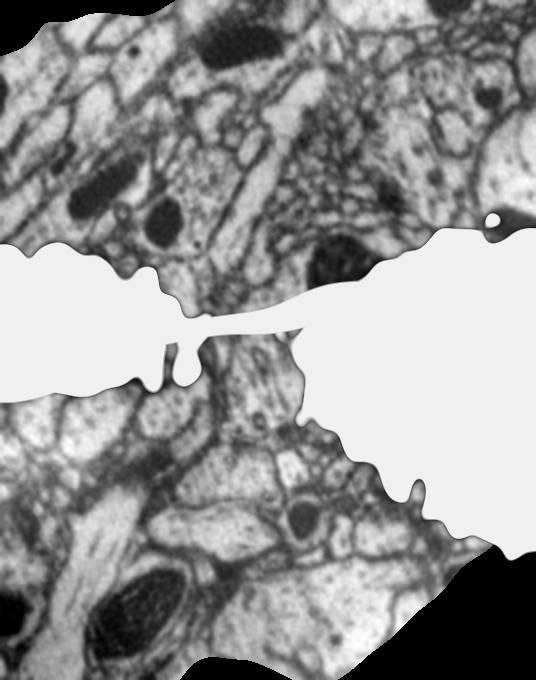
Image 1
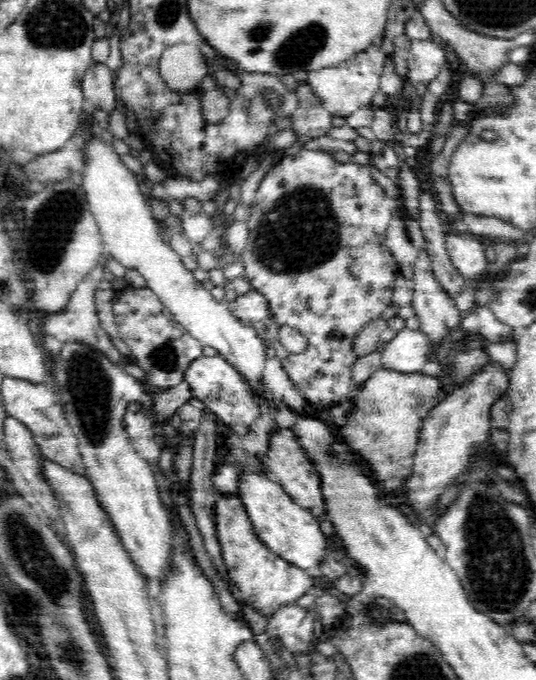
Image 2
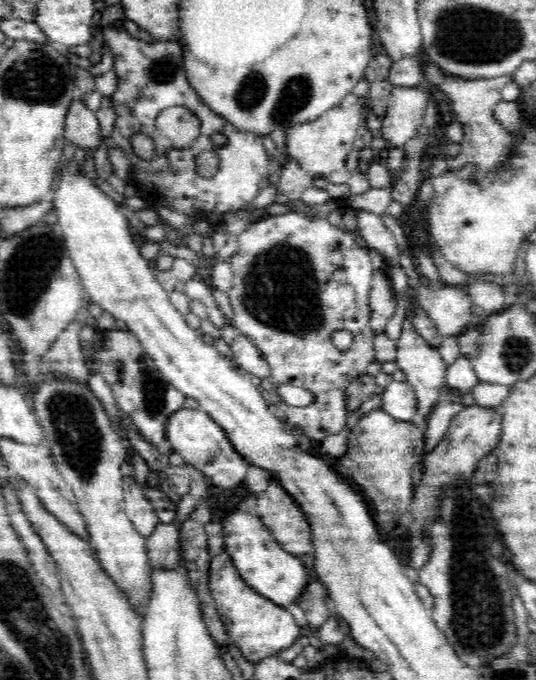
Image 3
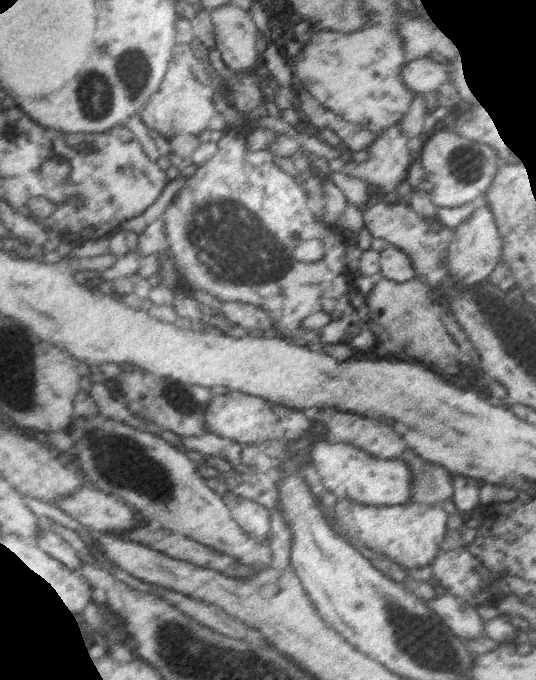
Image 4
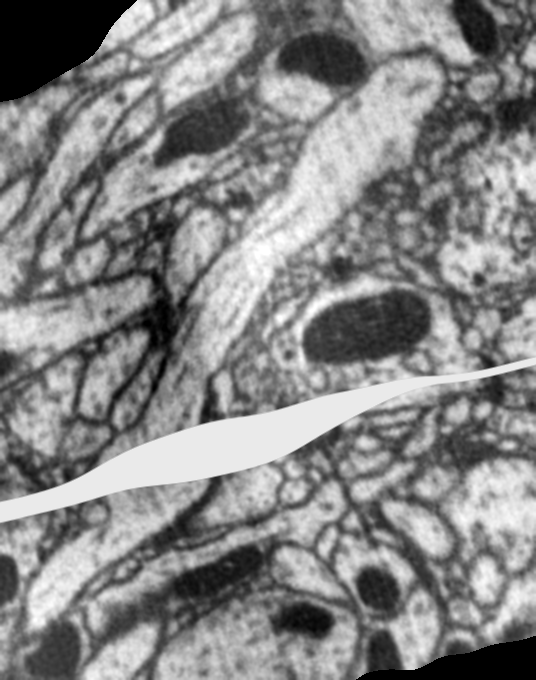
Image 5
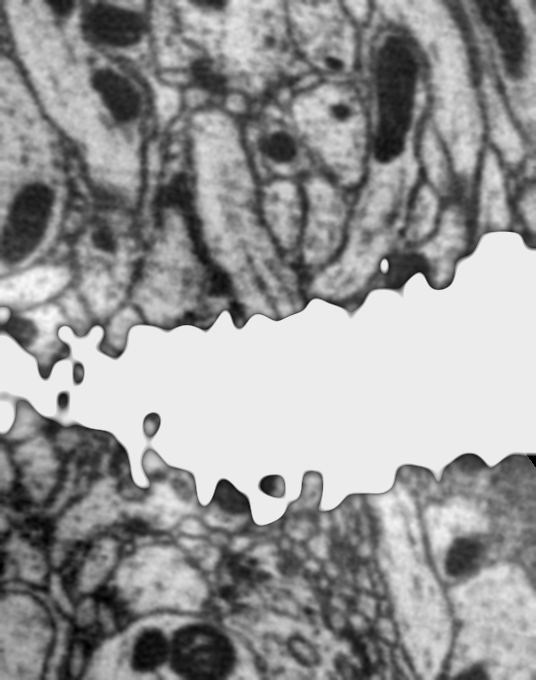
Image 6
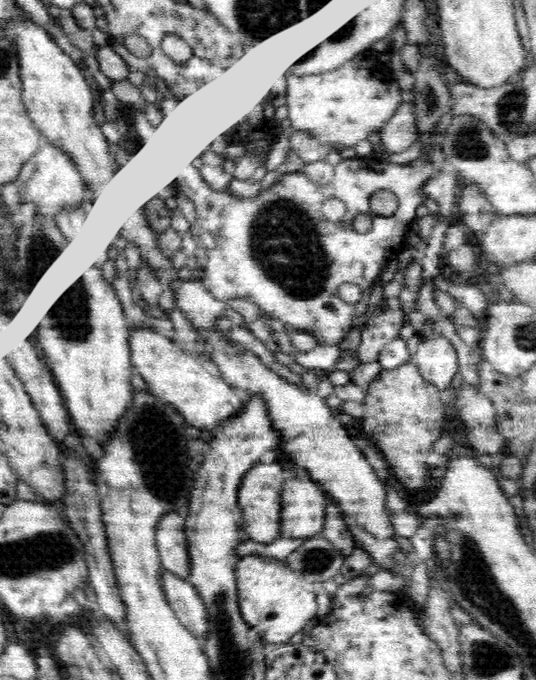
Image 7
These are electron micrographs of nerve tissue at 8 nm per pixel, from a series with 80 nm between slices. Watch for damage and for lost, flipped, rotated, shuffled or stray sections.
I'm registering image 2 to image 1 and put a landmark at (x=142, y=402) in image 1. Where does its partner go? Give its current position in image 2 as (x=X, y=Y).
(x=285, y=479)

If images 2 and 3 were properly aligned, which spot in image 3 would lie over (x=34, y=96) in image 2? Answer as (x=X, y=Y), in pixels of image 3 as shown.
(x=16, y=140)

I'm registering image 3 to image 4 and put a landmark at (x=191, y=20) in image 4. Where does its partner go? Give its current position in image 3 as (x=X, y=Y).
(x=374, y=83)

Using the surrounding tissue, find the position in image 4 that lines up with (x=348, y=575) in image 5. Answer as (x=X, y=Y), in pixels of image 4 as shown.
(x=468, y=195)

